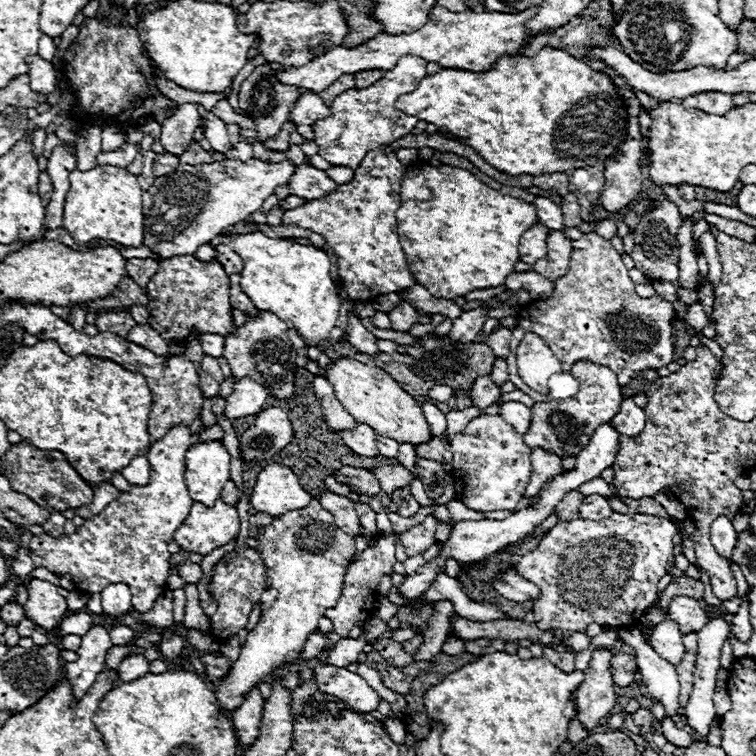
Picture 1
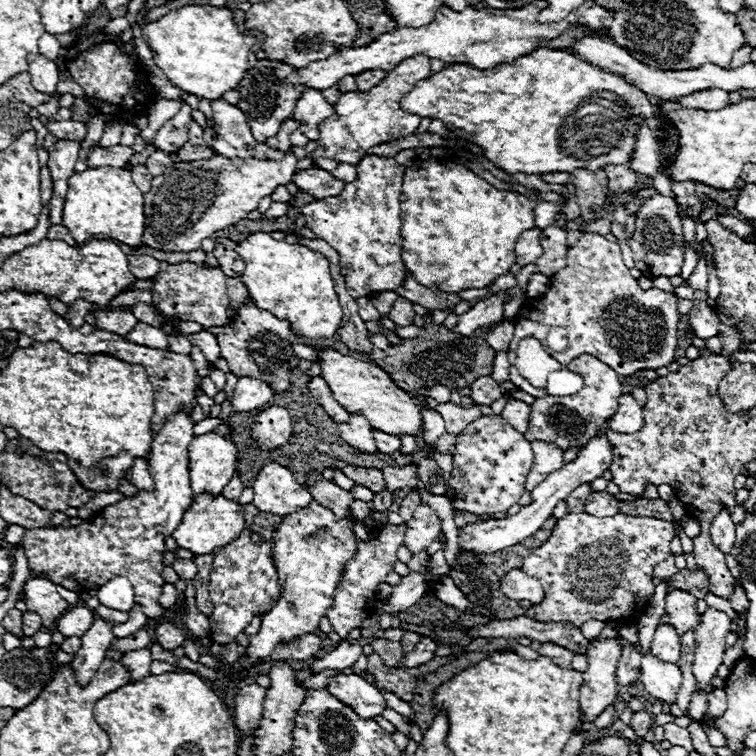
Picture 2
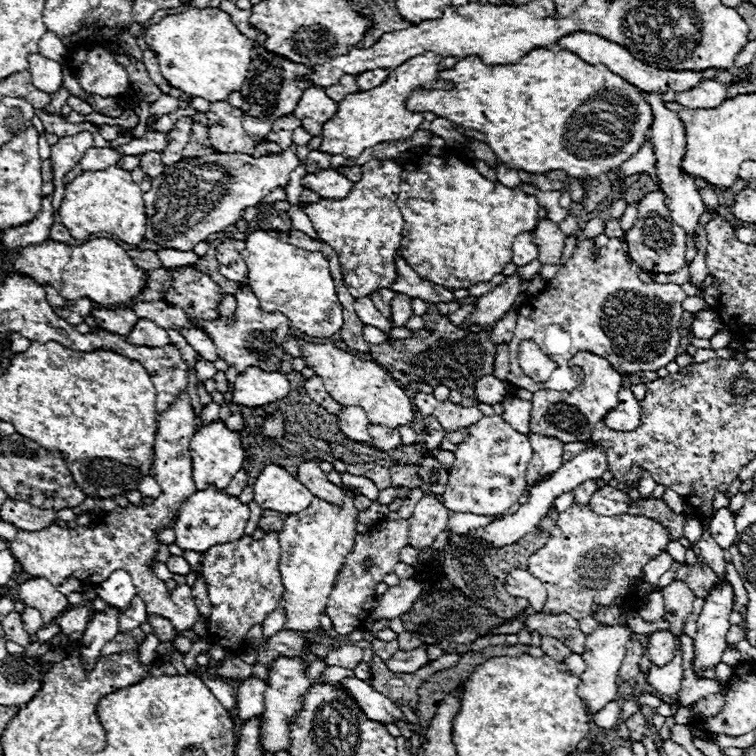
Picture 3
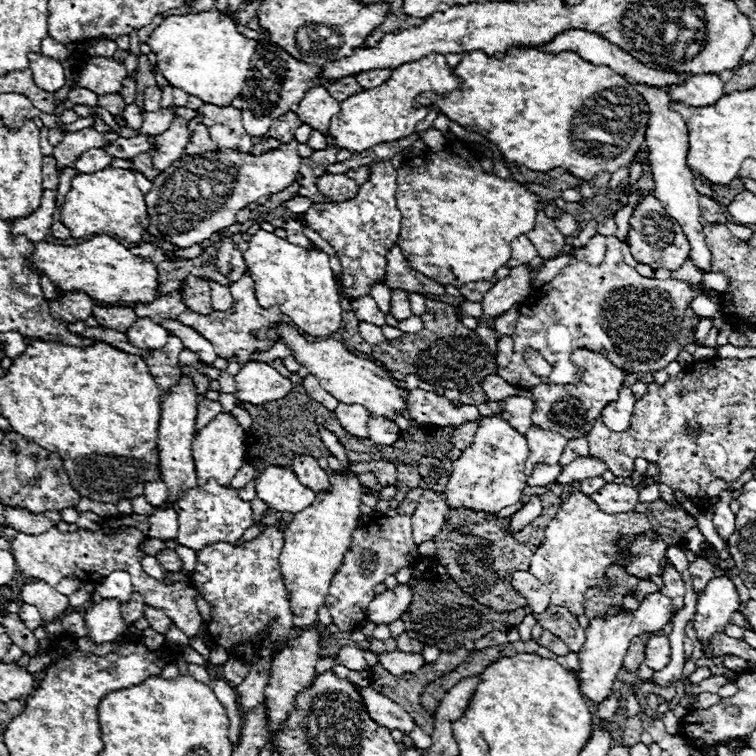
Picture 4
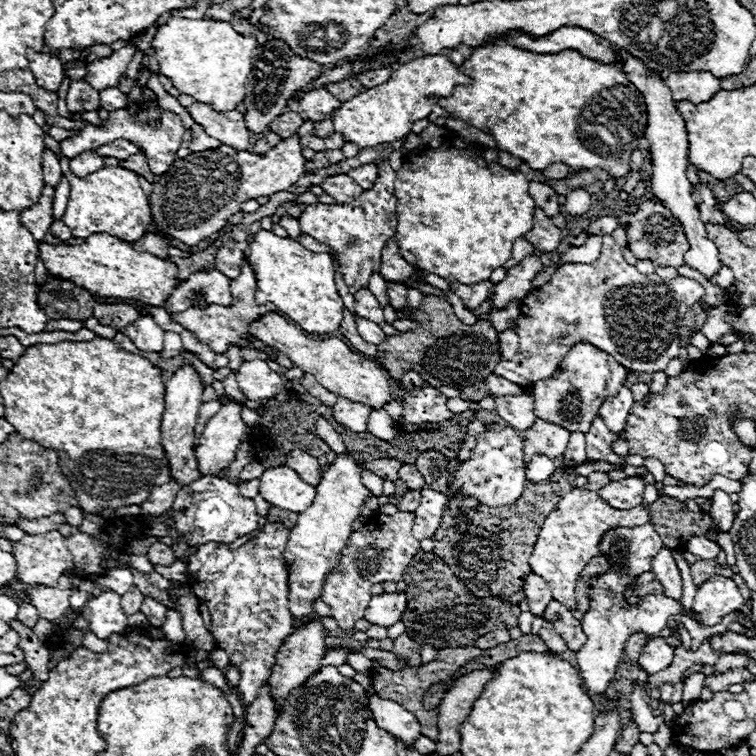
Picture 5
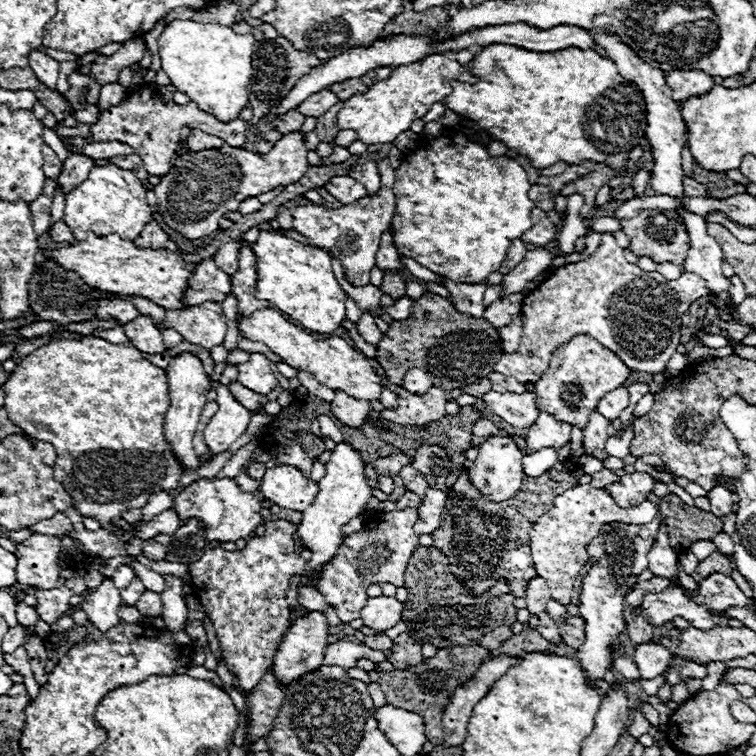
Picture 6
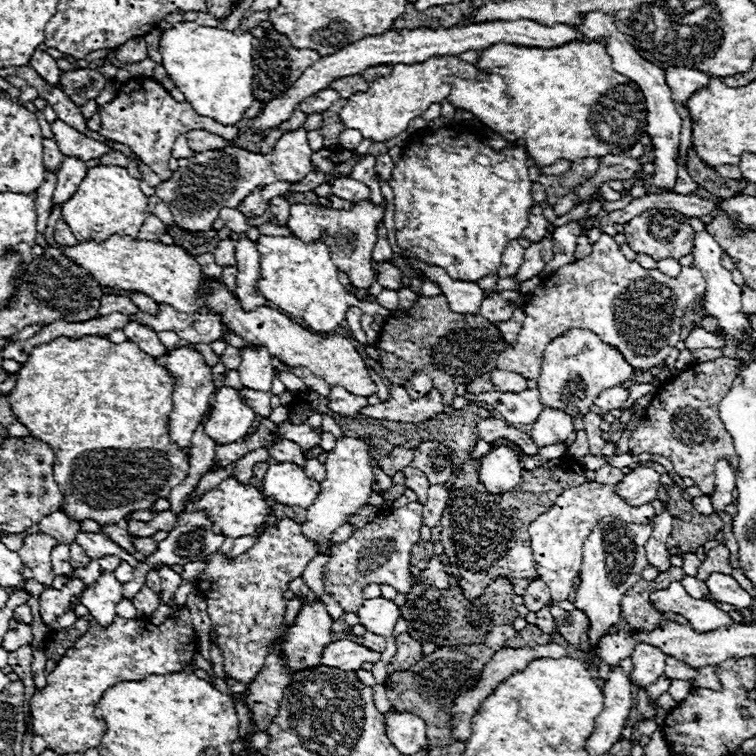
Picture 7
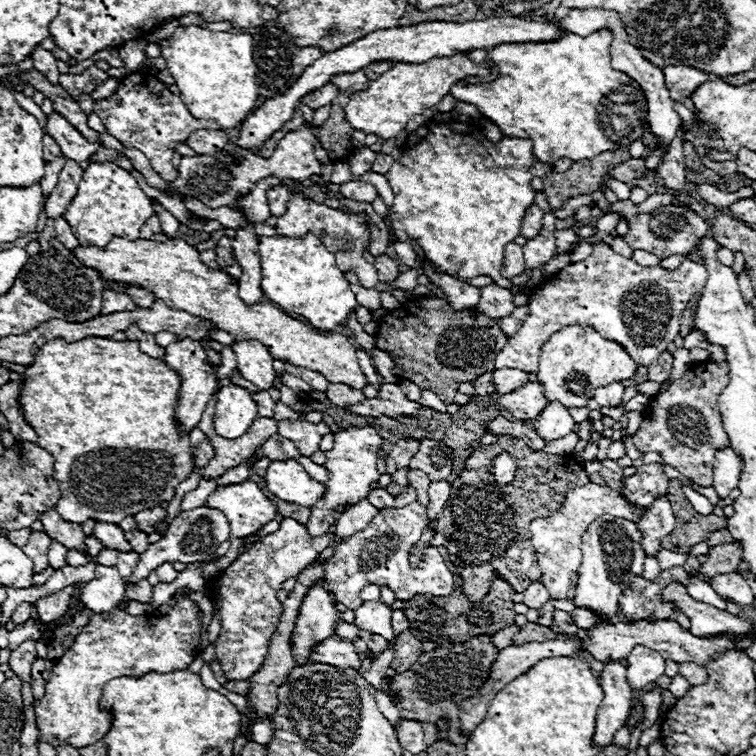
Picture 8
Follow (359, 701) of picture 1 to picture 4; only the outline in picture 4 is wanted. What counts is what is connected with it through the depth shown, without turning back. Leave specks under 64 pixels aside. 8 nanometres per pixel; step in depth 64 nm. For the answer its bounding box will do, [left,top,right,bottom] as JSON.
[358,686,416,734]

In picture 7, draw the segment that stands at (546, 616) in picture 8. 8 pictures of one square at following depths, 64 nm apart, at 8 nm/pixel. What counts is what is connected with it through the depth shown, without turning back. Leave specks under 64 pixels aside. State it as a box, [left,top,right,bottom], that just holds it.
[536,606,556,634]

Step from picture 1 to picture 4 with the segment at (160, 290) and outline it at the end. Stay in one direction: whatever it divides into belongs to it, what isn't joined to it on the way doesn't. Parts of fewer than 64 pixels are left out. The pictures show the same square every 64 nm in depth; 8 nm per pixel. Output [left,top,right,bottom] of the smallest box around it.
[180,276,212,314]

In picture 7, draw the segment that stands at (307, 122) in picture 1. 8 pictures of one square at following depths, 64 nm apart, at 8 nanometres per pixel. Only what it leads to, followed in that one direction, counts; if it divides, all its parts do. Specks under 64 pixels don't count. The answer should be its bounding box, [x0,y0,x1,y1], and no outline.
[298,88,340,114]

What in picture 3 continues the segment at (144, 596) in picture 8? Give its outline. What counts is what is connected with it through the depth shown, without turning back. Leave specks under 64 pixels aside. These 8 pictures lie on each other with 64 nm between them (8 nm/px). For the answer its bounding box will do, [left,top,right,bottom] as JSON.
[148,614,176,642]

